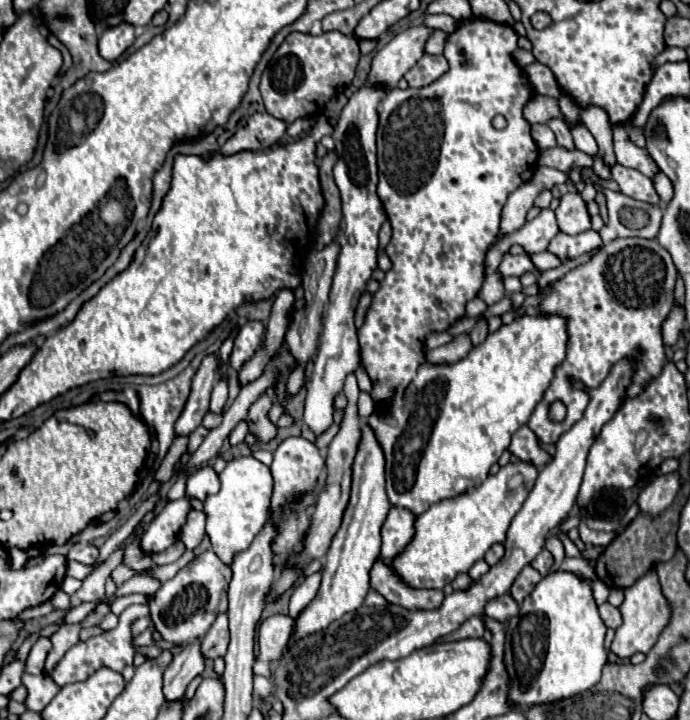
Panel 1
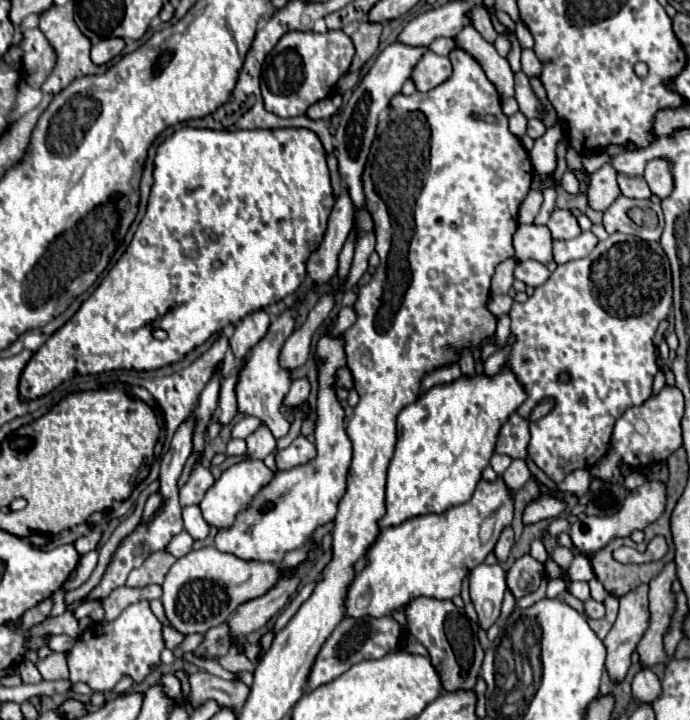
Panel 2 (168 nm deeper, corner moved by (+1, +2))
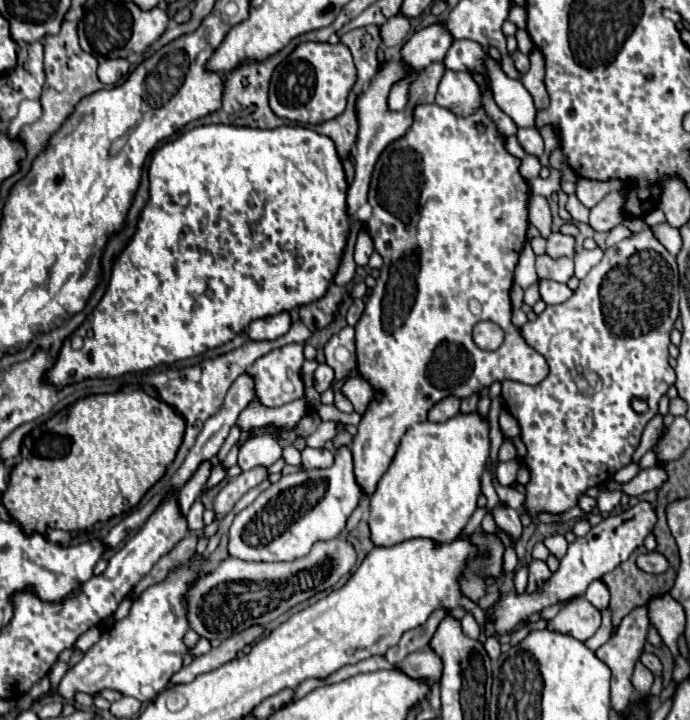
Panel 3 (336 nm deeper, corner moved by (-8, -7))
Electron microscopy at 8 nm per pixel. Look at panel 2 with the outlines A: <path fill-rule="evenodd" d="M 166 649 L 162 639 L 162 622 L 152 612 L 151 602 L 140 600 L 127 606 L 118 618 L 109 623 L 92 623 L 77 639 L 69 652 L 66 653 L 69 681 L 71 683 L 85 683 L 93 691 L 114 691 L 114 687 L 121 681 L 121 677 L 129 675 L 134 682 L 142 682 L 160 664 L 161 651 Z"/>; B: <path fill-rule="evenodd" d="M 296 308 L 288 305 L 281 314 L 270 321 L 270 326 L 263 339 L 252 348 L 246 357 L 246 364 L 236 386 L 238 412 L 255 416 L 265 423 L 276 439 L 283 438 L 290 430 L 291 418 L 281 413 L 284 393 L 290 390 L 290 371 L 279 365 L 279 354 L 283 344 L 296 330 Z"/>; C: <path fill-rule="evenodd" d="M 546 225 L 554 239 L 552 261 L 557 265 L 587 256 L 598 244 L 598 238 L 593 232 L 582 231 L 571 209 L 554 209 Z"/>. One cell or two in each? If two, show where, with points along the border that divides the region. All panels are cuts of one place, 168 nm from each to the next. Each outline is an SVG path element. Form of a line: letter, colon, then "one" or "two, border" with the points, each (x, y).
A: one
B: one
C: two, border (581, 230), (574, 237), (554, 239)

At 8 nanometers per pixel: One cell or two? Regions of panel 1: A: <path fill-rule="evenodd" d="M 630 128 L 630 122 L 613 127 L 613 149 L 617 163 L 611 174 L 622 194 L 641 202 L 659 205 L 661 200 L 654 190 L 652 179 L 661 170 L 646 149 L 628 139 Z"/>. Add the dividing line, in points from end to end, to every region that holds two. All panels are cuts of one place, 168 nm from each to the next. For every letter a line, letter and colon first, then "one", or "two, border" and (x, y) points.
A: two, border (617, 163), (637, 169), (651, 179)

